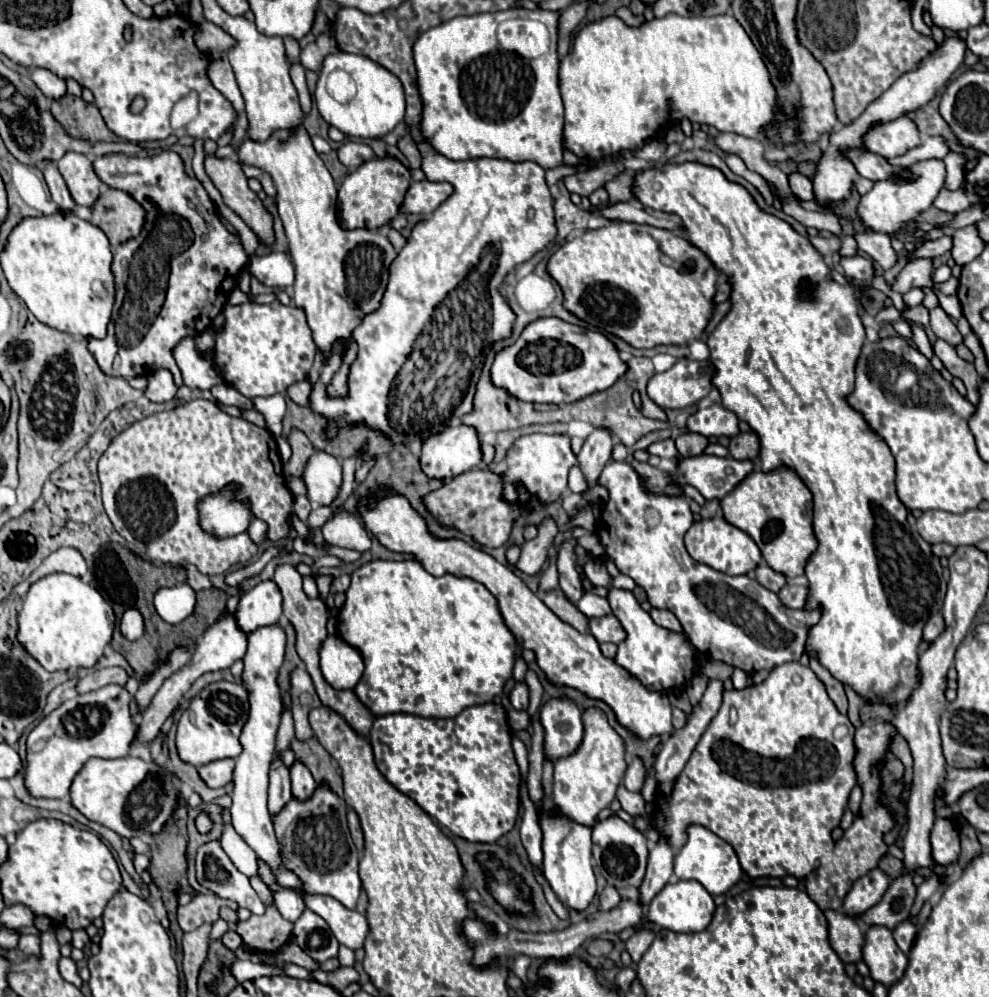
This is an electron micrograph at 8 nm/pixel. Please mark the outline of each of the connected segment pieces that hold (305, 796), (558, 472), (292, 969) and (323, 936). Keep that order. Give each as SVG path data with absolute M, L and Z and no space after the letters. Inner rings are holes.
M295 762L291 768L291 786L293 786L293 796L301 802L309 800L317 788L311 772L299 762Z
M529 434L521 436L513 442L507 452L507 470L501 474L503 480L503 500L513 506L521 506L523 510L535 510L537 506L547 506L557 502L561 494L567 490L567 474L573 466L579 466L577 456L571 450L571 438L567 434ZM521 490L529 492L529 500L523 502Z
M281 964L285 968L285 974L291 976L291 978L299 978L299 980L315 980L305 968L301 966L295 966L295 964Z
M305 910L293 928L293 942L317 962L339 956L339 942L327 922L311 910Z

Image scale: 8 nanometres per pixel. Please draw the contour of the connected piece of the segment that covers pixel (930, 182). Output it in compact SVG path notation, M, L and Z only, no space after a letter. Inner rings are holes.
M929 158L929 160L919 160L907 170L913 174L913 178L903 178L899 174L887 178L887 180L877 180L873 184L873 190L861 198L859 204L859 216L863 224L869 230L883 232L883 234L893 234L893 232L905 232L905 226L923 210L927 210L939 190L945 186L945 162L939 158Z

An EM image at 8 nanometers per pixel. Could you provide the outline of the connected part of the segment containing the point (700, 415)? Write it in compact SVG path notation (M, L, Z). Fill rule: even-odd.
M721 404L701 408L687 418L687 428L703 436L737 436L739 420L731 410L725 410Z

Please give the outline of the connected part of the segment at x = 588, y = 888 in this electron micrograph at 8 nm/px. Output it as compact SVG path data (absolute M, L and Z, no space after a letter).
M545 812L539 818L539 824L543 830L543 854L545 854L543 874L547 882L551 884L555 896L565 908L583 912L597 892L597 882L591 866L591 848L593 848L591 828L573 824L565 816L551 816L549 812Z

